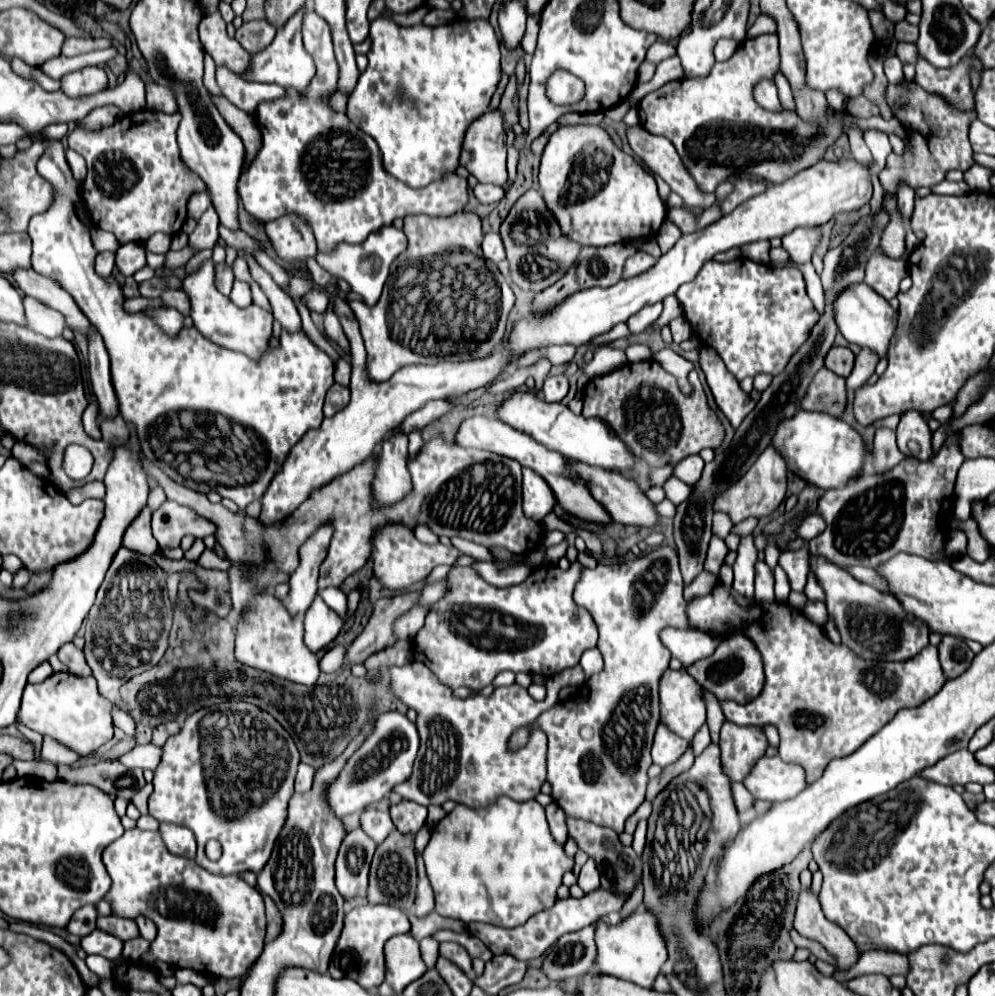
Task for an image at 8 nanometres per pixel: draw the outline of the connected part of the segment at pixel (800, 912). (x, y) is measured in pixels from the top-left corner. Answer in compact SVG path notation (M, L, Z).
M803 888L797 904L797 914L795 914L795 930L807 938L823 944L831 956L835 956L837 970L845 972L849 970L857 960L859 960L859 948L851 938L833 922L825 918L821 912L817 896L813 896L807 888Z

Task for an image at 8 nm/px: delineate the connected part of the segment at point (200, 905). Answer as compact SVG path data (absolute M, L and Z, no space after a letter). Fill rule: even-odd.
M139 828L125 830L121 838L107 846L103 852L103 864L107 866L107 872L113 880L107 896L103 896L103 900L111 904L111 912L115 916L131 920L135 920L137 916L145 916L157 926L157 938L151 946L151 952L145 954L141 960L149 964L161 960L179 968L207 972L217 978L241 978L247 968L251 968L251 964L261 956L265 936L263 896L257 888L245 884L237 874L211 874L199 864L195 864L195 860L171 854L163 844L159 832L143 832ZM137 852L151 852L153 856L143 858Z

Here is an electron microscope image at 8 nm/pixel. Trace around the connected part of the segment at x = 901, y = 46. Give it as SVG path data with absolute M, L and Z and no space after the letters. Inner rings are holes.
M899 42L899 44L897 44L897 56L899 56L903 62L915 64L915 60L917 60L917 48L915 48L915 44Z

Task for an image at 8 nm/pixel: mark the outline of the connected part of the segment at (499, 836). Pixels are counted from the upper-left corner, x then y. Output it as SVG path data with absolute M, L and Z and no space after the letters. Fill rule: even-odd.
M499 796L495 804L487 808L467 808L457 804L431 832L431 840L423 850L427 876L435 892L435 910L445 918L455 918L465 924L487 922L503 928L515 928L525 924L541 908L551 908L557 900L557 888L563 874L573 870L575 858L569 858L561 844L557 844L549 832L545 808L537 800L515 802L507 796Z

